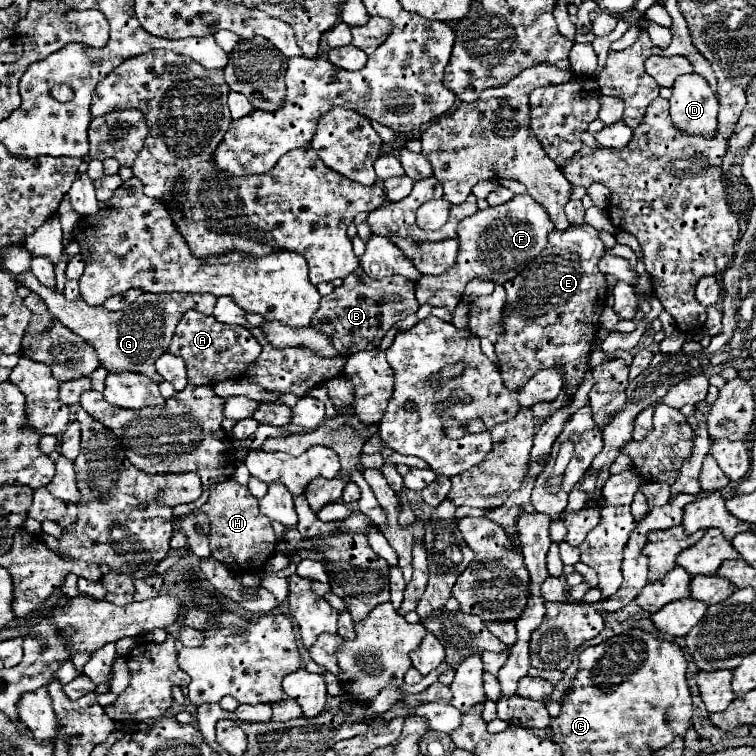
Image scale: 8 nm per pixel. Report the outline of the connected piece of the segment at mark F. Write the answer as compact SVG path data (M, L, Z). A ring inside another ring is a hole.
M527 193L515 195L511 201L499 205L499 207L487 207L485 211L477 211L475 215L463 219L457 229L459 237L459 257L457 267L447 271L445 275L423 275L415 285L417 301L449 307L455 309L459 303L465 285L473 279L491 279L499 285L511 281L515 275L519 275L545 247L547 247L547 235L553 231L553 223L547 215L547 211Z

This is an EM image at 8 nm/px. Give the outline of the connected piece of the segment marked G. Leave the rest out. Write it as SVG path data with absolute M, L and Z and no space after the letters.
M31 273L17 275L17 281L35 291L45 301L49 313L53 313L65 327L69 327L73 333L81 335L89 345L93 345L101 365L109 373L135 371L147 375L155 383L163 383L163 377L155 371L155 357L167 351L179 317L187 309L197 309L211 315L217 301L217 297L213 297L211 293L145 293L139 307L131 307L129 311L107 311L105 307L91 307L83 299L67 301L55 289L47 289L45 285L41 285Z

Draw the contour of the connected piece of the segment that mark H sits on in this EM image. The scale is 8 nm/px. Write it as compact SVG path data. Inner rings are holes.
M229 477L219 485L211 485L209 501L201 507L201 511L205 511L211 521L211 555L235 575L261 575L265 561L277 549L277 541L271 521L259 513L259 501L251 495L251 491Z

